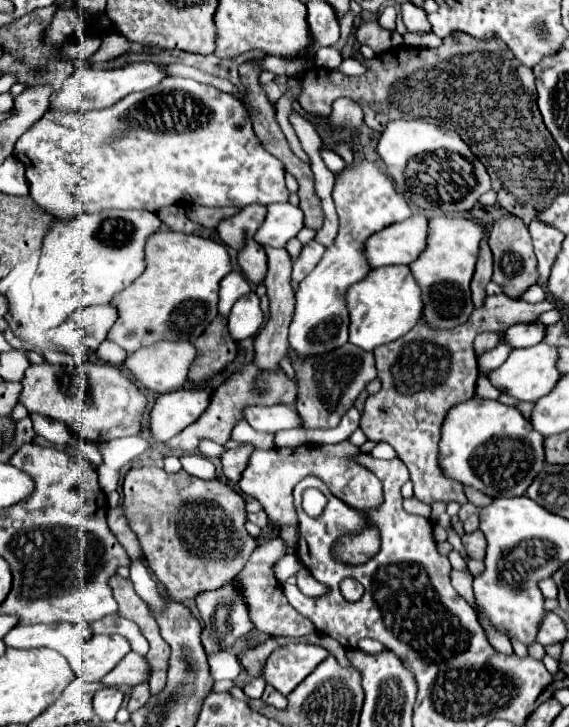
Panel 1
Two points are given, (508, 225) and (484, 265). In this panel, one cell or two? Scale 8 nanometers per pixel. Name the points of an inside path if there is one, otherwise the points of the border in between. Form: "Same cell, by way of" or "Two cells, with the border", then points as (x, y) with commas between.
Two cells, with the border (487, 233), (489, 235), (488, 244), (490, 245), (493, 254), (493, 276), (491, 281)

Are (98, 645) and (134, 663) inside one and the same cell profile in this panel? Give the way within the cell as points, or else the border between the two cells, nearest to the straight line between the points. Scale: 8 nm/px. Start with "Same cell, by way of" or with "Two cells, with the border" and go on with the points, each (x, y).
Two cells, with the border (98, 685), (99, 681), (104, 676), (107, 676), (110, 670), (113, 670), (126, 657), (126, 654), (131, 651)

